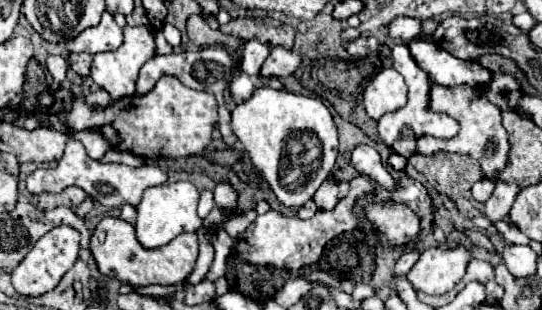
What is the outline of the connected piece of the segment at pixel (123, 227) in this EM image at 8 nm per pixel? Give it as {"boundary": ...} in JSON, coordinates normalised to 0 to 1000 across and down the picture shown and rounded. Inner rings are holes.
{"boundary":[[[194,700],[175,752],[168,758],[168,816],[179,842],[179,861],[190,887],[212,894],[227,913],[242,919],[323,919],[334,913],[352,874],[363,842],[363,758],[341,752],[319,771],[319,784],[308,784],[304,797],[290,803],[268,803],[249,765],[249,732],[227,706]]]}

